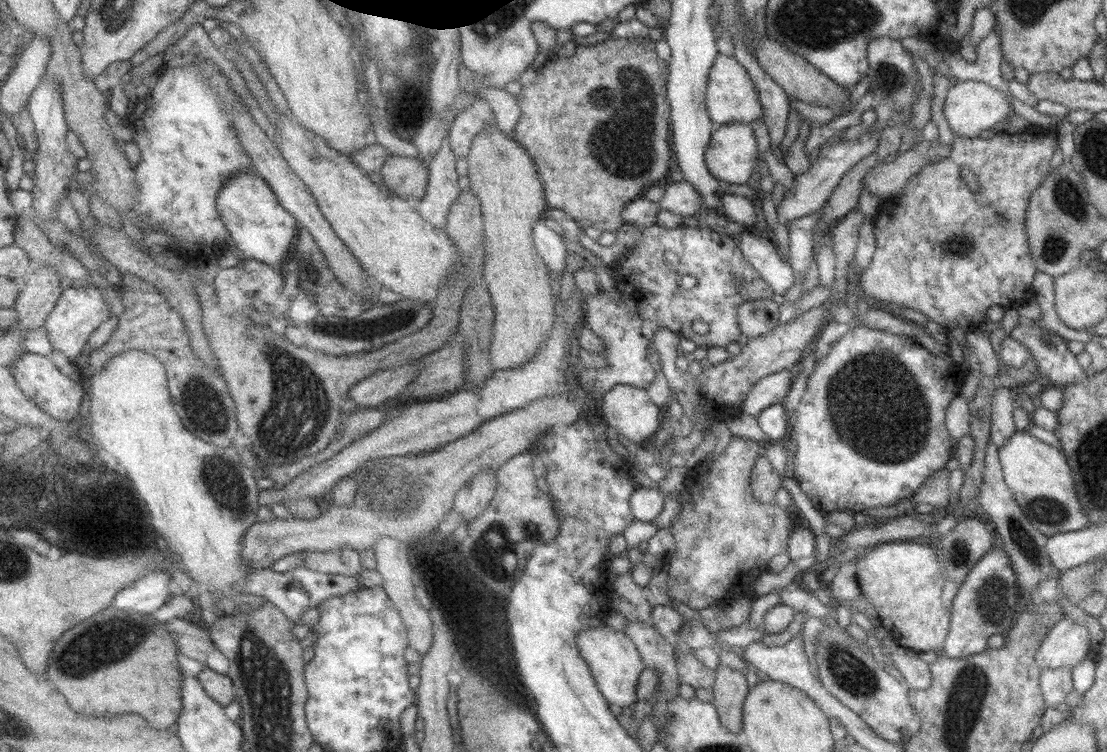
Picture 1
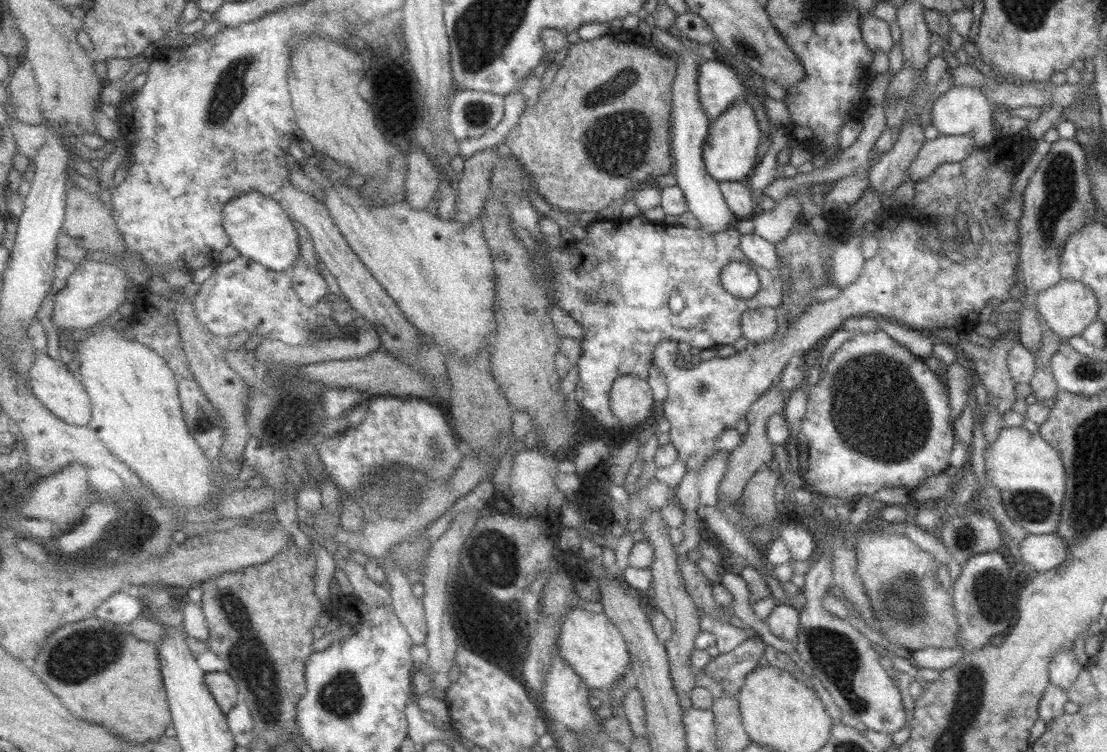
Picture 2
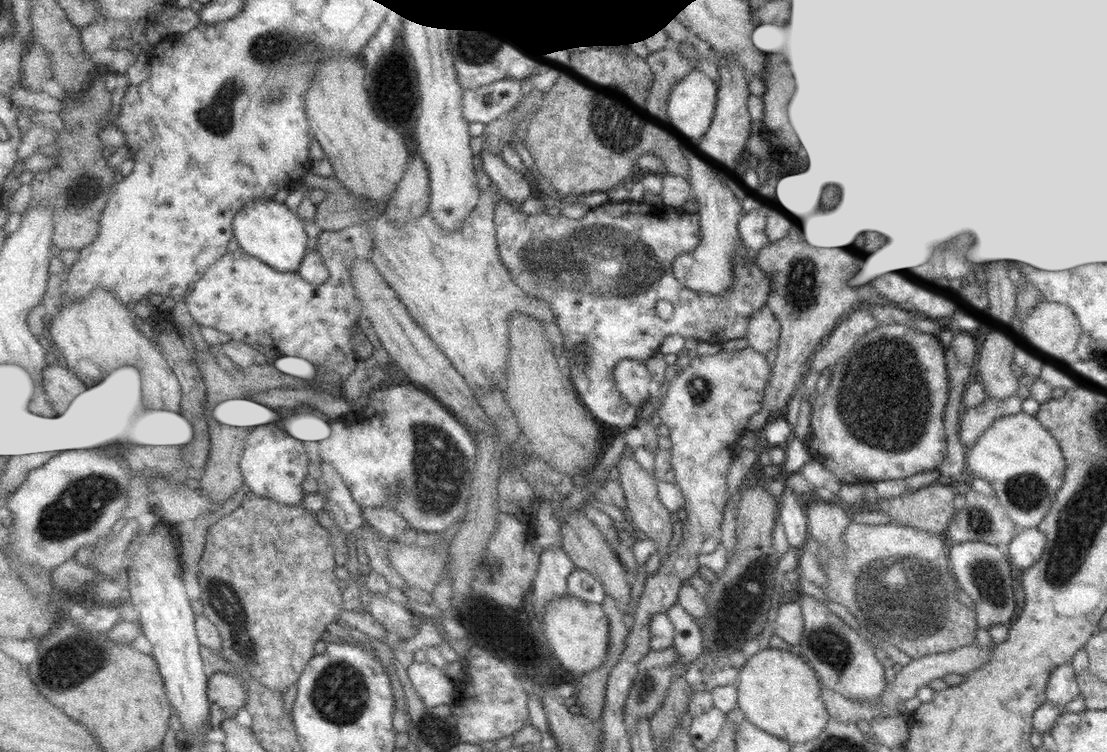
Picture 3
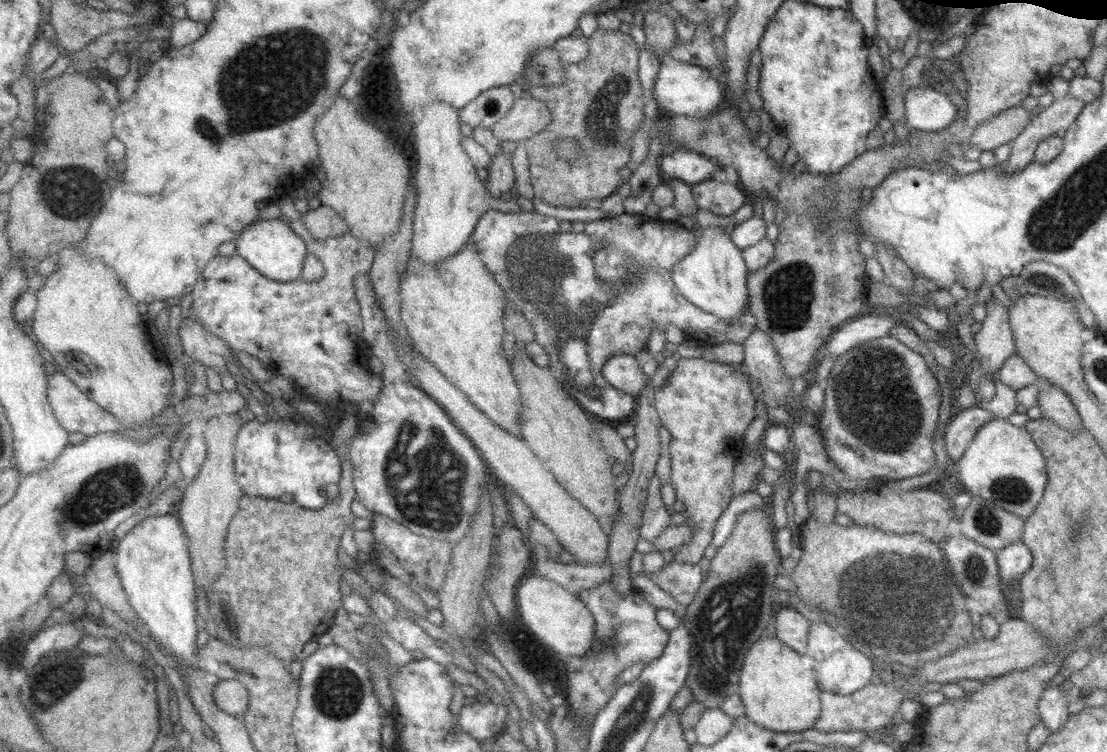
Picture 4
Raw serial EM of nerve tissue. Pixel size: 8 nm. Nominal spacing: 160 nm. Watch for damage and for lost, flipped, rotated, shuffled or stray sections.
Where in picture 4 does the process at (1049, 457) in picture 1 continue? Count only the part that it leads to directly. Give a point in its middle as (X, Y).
(1002, 464)

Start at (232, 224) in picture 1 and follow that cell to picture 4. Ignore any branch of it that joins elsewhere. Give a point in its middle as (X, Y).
(270, 245)

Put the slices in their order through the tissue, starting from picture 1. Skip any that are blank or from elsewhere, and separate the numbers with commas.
1, 2, 3, 4

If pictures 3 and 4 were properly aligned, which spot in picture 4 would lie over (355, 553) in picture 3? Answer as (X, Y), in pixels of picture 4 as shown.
(354, 555)

